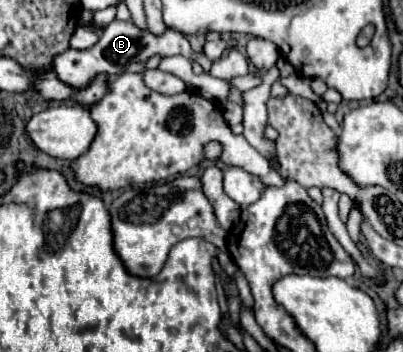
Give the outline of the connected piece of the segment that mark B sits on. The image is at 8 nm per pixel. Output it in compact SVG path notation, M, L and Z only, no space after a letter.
M113 21L103 33L101 39L95 47L85 49L85 51L75 51L75 49L67 49L59 55L53 57L53 67L59 75L61 81L69 83L71 87L85 87L93 75L99 73L107 73L111 79L121 75L129 65L133 63L147 63L153 55L161 55L161 57L169 57L169 55L183 55L191 61L199 61L203 65L203 69L209 73L211 63L205 57L197 57L197 53L191 49L187 37L175 29L165 29L163 35L153 35L151 31L141 31L133 21Z

